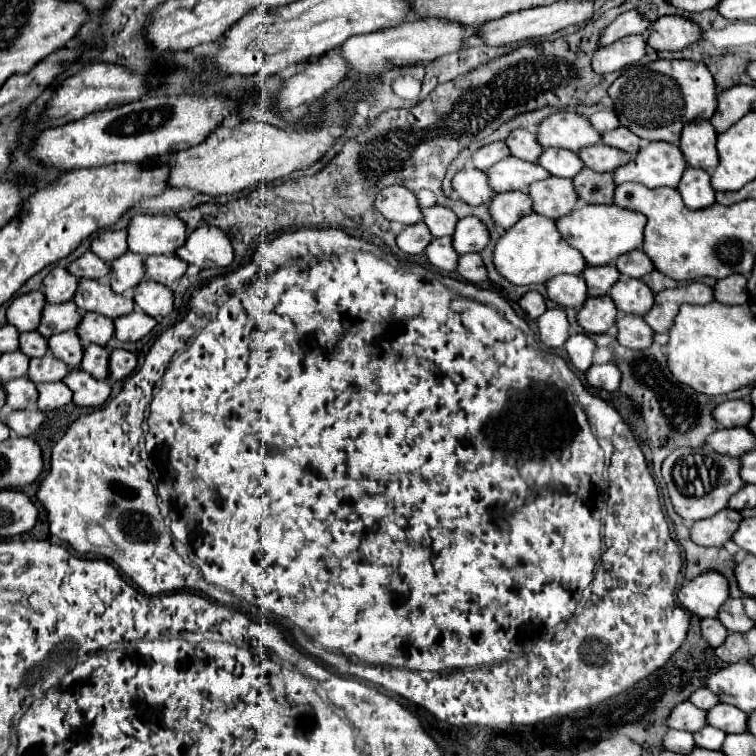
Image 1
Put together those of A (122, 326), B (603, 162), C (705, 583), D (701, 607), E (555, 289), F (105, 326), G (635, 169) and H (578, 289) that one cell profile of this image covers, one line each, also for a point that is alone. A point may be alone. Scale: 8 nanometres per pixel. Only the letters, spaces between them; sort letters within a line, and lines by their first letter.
A
B
C D
E H
F
G

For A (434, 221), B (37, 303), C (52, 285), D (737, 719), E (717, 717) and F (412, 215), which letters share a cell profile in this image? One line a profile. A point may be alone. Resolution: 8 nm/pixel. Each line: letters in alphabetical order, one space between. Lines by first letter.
A
B
C
D E
F

